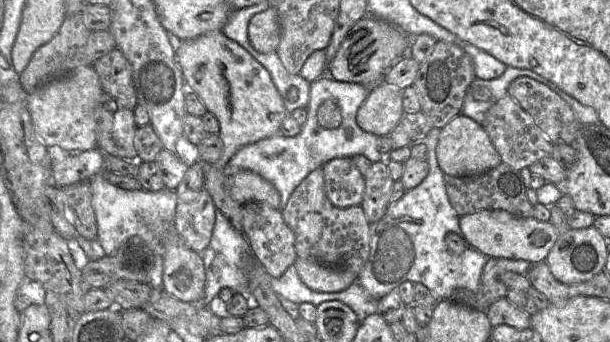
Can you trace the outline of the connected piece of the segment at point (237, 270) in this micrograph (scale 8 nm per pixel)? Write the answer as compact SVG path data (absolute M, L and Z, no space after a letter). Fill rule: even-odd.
M219 210L216 211L216 220L208 246L202 253L205 269L205 291L203 298L190 304L207 305L218 295L222 288L229 288L234 293L242 294L246 299L255 301L249 291L248 258L251 250L247 238L240 231L233 228L229 220Z

